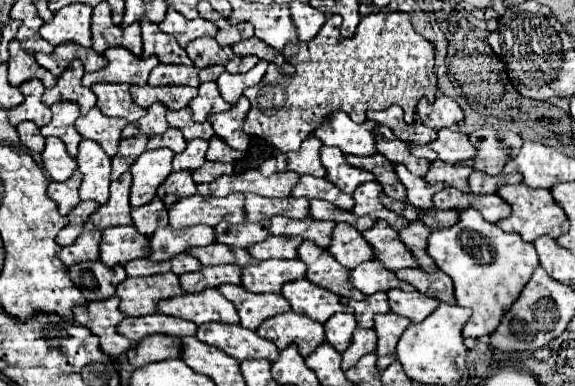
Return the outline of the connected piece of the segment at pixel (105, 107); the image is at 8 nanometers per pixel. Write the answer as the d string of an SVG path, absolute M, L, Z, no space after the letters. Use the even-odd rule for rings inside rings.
M96 83L92 91L98 97L98 109L108 117L124 117L128 123L144 117L146 109L138 107L128 91L128 83Z

